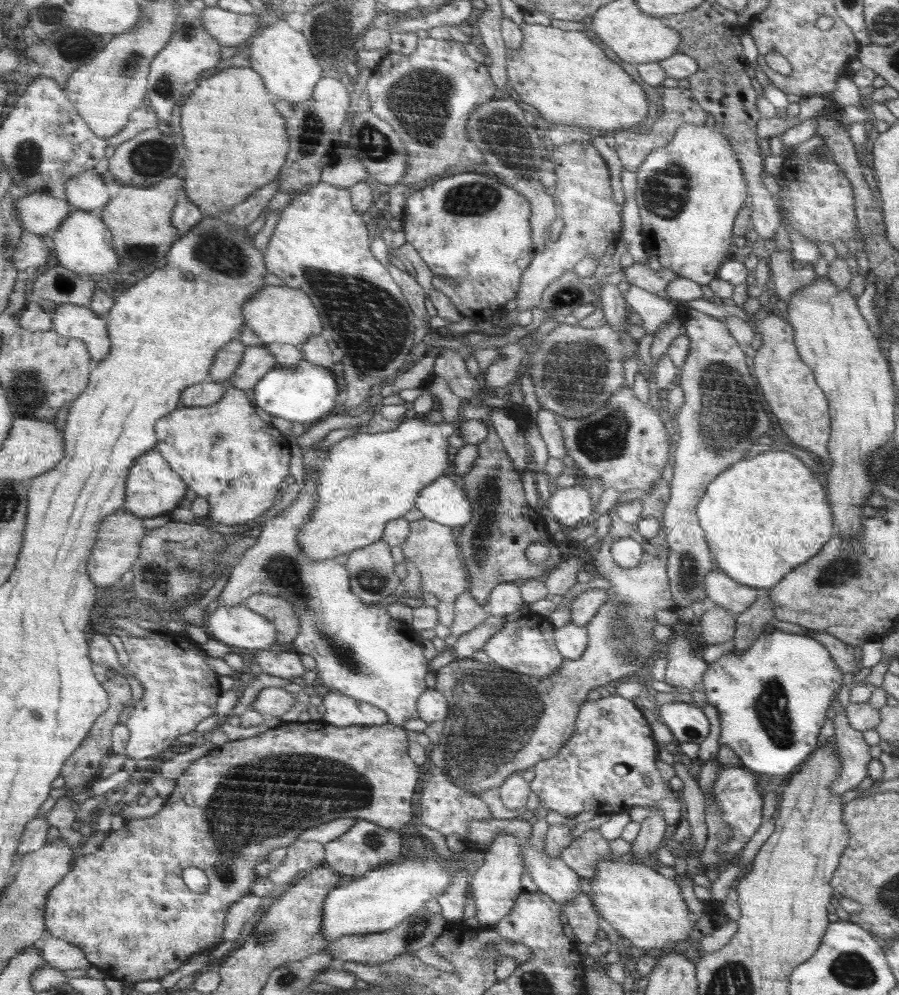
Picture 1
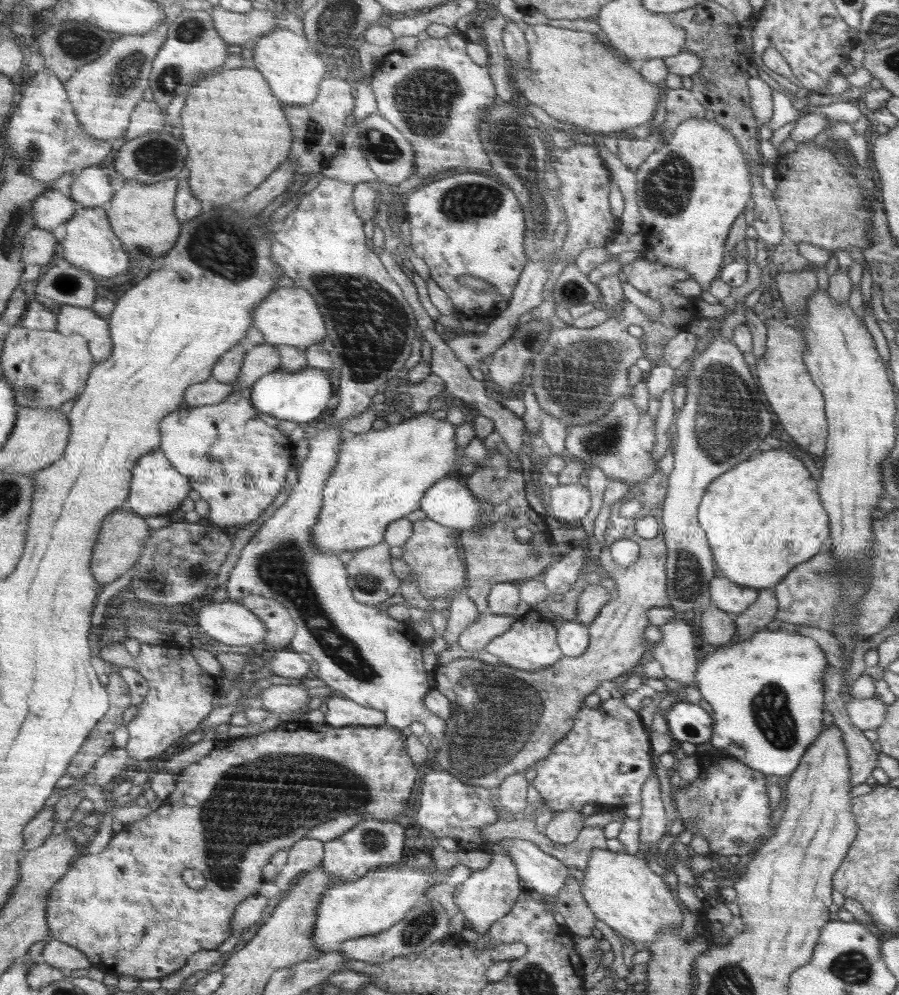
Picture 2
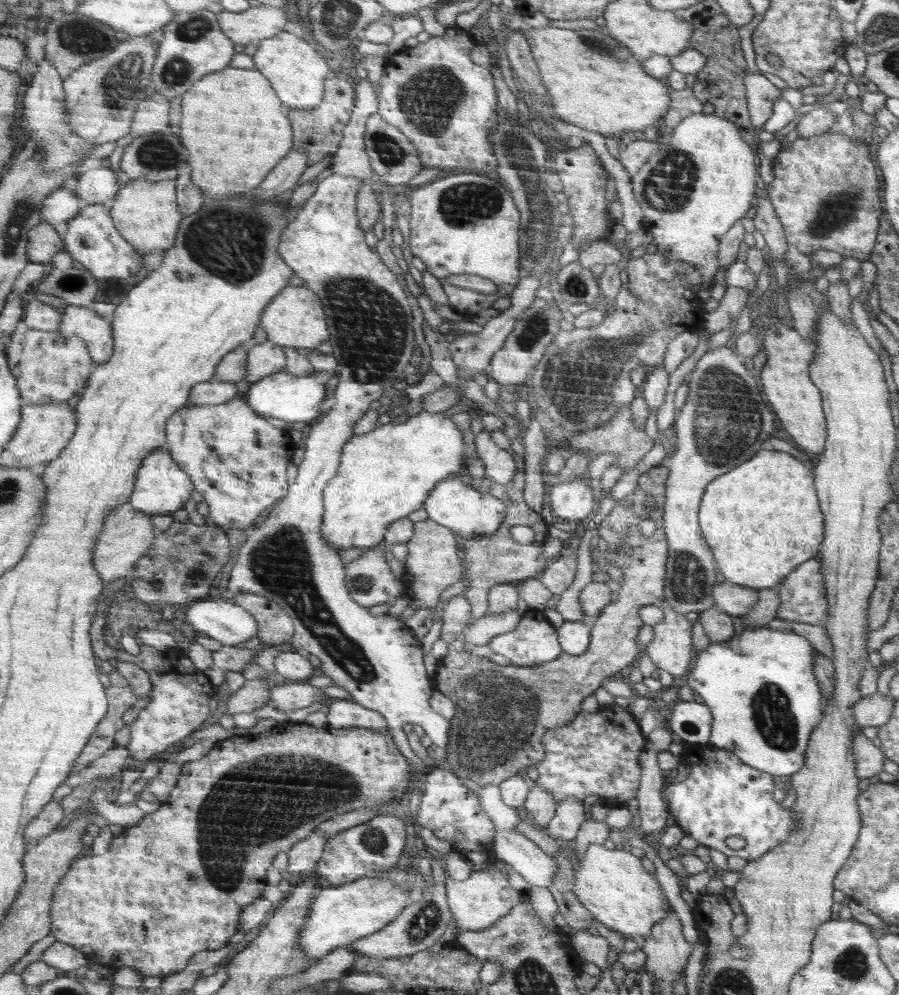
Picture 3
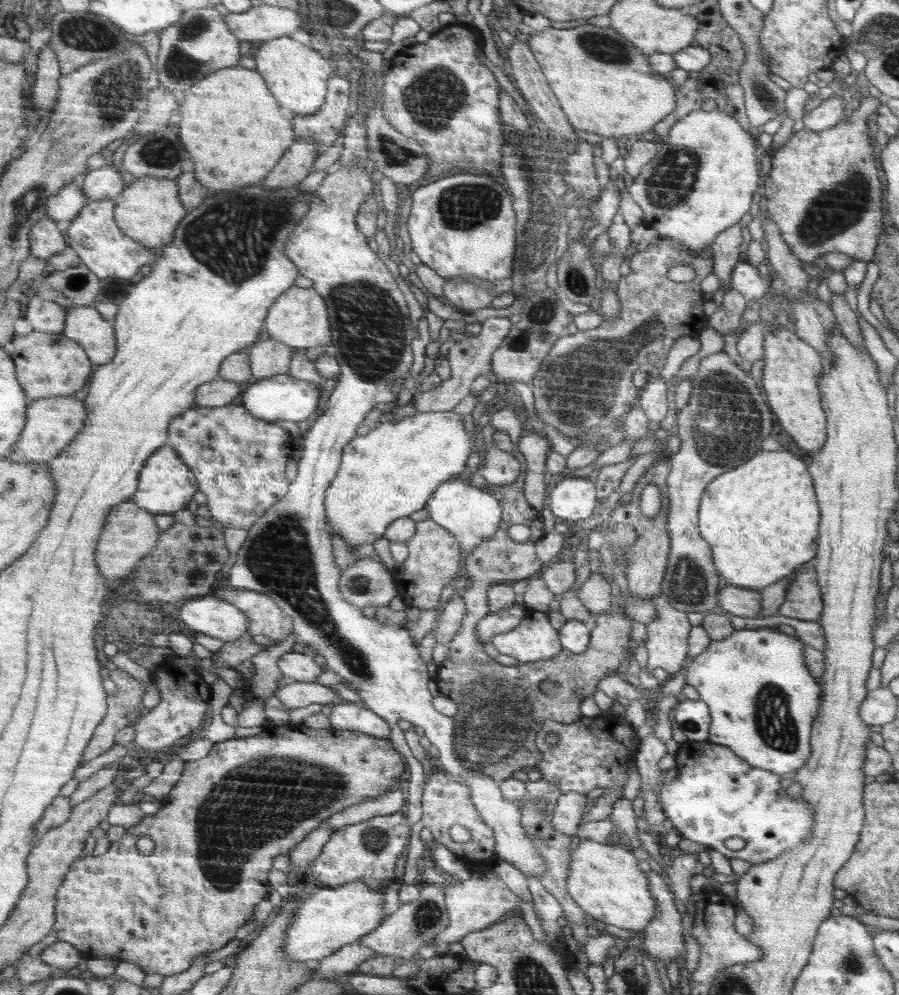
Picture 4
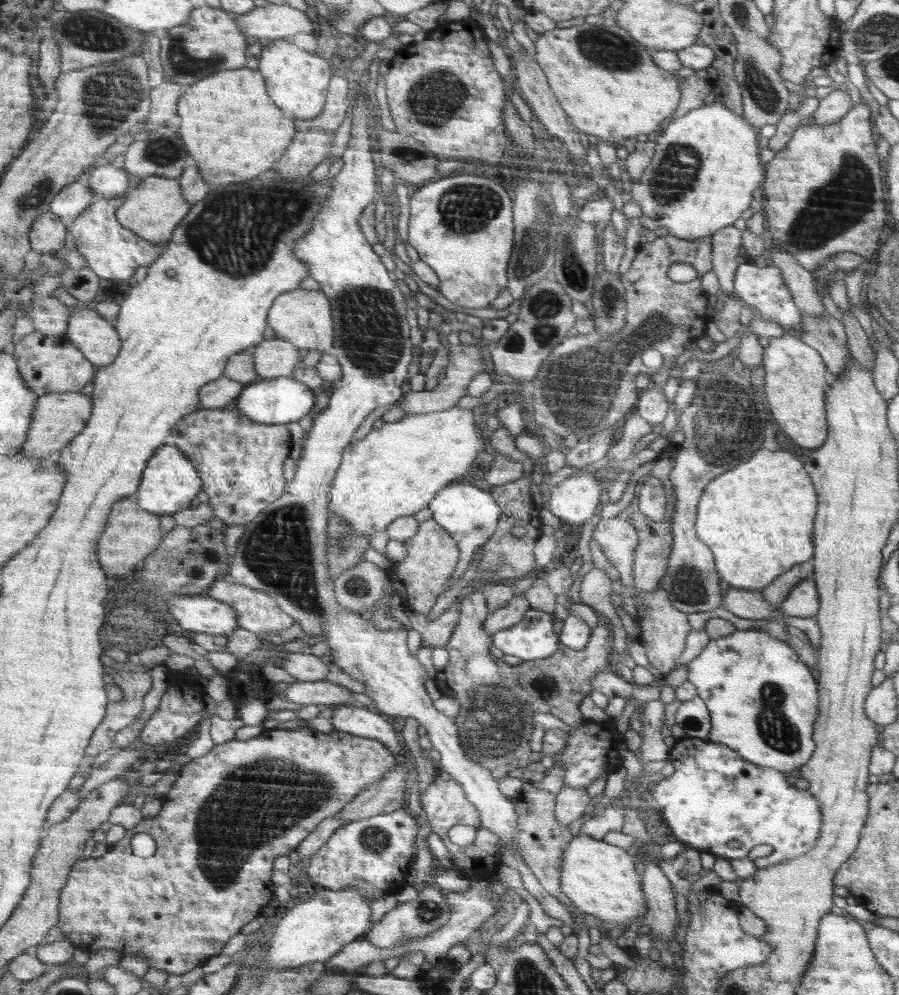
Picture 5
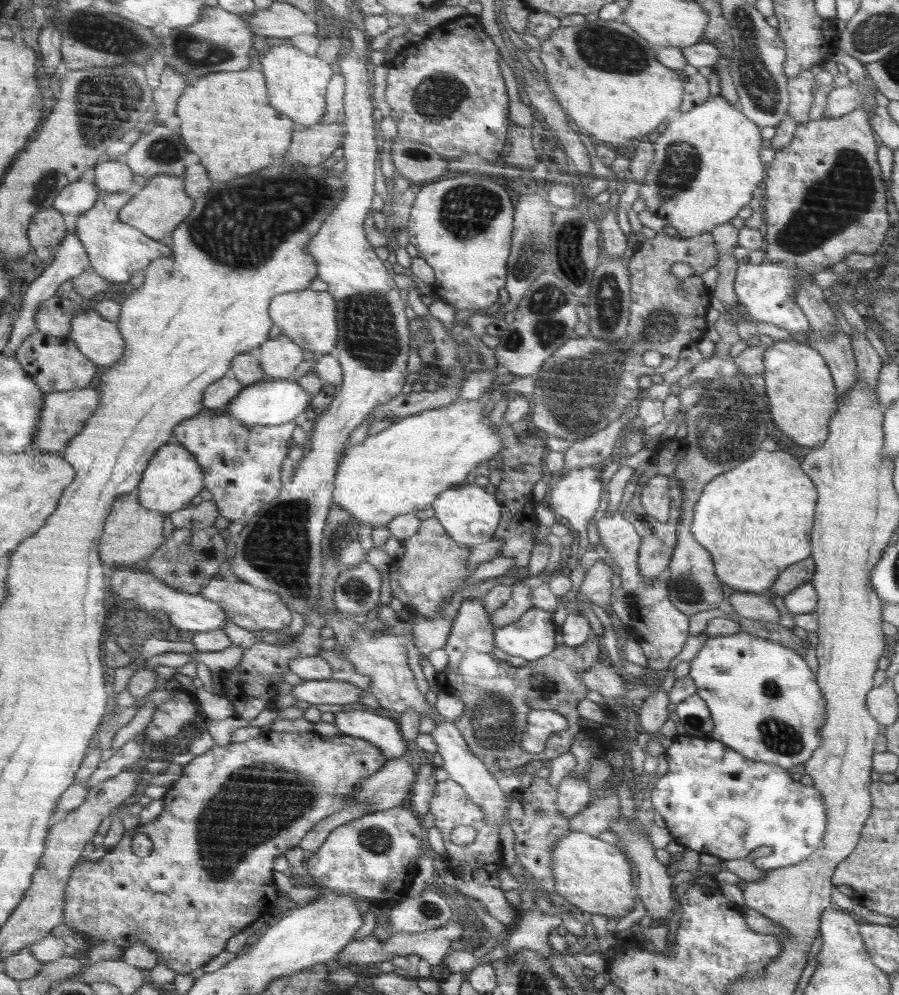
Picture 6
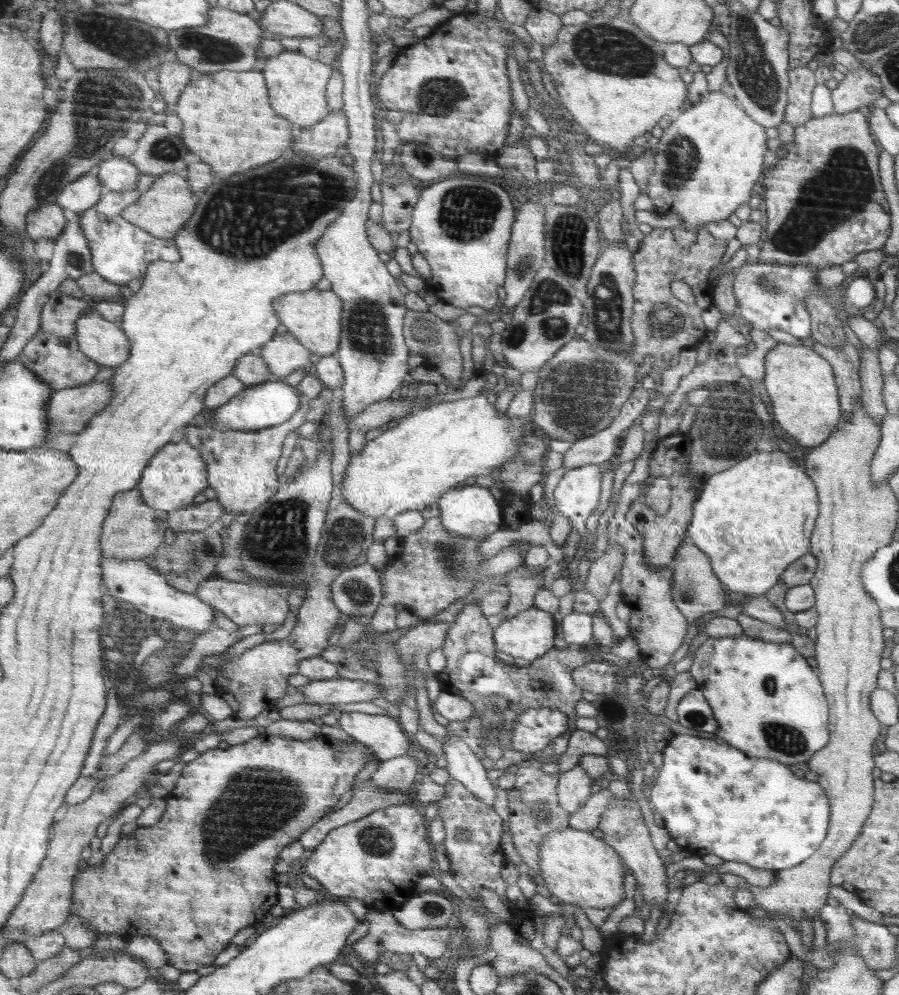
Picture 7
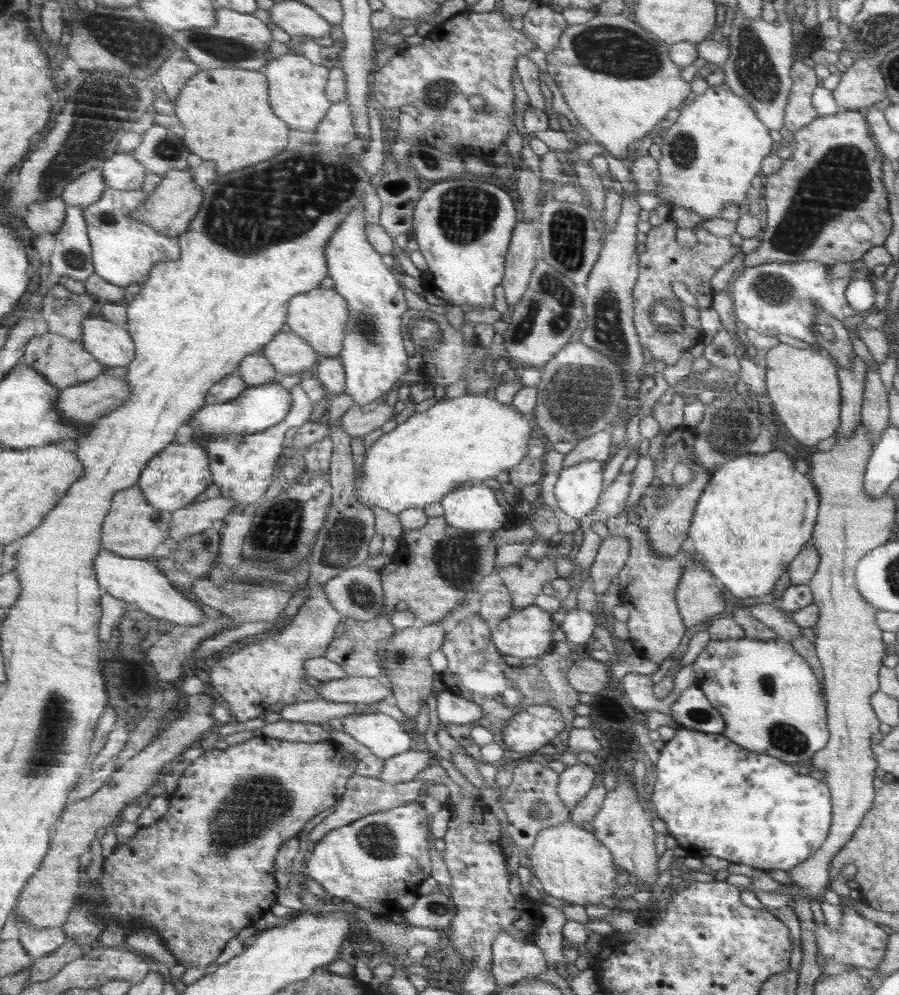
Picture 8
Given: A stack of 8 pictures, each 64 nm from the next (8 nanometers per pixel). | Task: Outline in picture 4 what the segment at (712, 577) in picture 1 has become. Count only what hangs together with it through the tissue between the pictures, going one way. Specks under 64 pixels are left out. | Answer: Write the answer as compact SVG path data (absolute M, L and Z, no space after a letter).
M726 585L718 594L719 604L730 614L757 618L761 611L761 591Z

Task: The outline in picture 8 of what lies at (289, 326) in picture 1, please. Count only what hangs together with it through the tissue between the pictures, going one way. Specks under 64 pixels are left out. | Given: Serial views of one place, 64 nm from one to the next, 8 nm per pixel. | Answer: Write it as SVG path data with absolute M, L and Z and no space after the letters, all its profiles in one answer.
M317 287L314 291L293 297L289 304L287 324L292 333L302 337L321 357L338 357L343 349L350 311L349 302L337 290Z

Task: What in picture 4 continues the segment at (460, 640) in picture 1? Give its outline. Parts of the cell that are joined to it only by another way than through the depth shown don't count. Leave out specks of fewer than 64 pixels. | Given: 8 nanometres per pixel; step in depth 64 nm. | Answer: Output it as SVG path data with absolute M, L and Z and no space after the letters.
M515 603L506 610L489 613L477 624L476 637L479 638L481 642L488 643L496 635L510 632L510 630L520 624L525 610L526 606L522 608Z

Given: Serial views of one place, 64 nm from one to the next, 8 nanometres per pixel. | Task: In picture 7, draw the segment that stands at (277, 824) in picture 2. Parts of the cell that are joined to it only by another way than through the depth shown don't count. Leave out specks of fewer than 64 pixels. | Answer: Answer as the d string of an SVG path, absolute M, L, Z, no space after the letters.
M266 732L258 735L249 742L237 746L231 746L228 750L216 747L213 750L202 753L199 758L190 762L177 787L166 796L167 811L159 823L153 827L140 826L137 830L127 835L122 835L115 849L105 858L104 863L91 867L83 865L81 874L78 875L77 889L73 894L73 916L79 916L98 934L110 936L119 934L125 942L132 940L134 936L151 936L159 941L169 957L169 966L179 968L185 972L199 971L200 968L215 964L216 958L230 946L232 938L238 936L238 932L246 926L254 925L256 920L269 915L268 910L276 905L276 882L274 882L274 866L276 858L282 849L292 842L296 842L303 832L306 832L313 824L317 824L324 816L327 816L332 807L338 804L340 796L346 794L352 788L356 775L362 772L366 762L373 760L373 754L362 742L344 742L321 736L314 740L294 740L286 736L272 736Z

